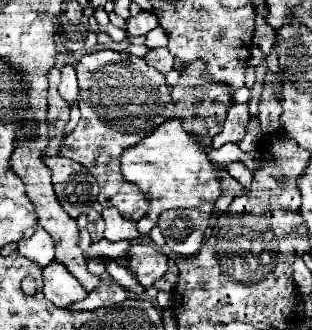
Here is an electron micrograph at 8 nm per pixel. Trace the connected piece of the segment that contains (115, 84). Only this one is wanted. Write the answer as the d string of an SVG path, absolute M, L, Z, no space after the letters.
M111 50L93 52L79 60L75 70L79 80L81 120L77 128L65 136L61 156L83 164L97 178L101 186L97 202L101 206L115 206L125 218L139 220L147 214L149 200L145 200L145 194L137 186L121 176L119 158L125 148L141 142L149 132L173 118L175 102L171 98L171 86L167 86L163 78L153 86L123 86L123 64L145 64L145 60L131 54L115 54Z

